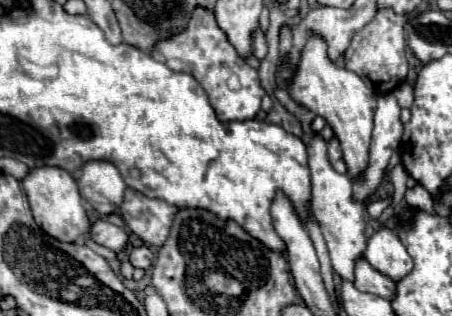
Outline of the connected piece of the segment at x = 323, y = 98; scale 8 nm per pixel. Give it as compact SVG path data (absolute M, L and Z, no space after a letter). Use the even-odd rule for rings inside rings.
M311 36L303 48L303 56L295 74L289 94L295 102L307 106L311 112L323 116L333 128L335 136L341 142L343 160L347 164L347 176L357 180L363 176L369 164L369 142L373 130L373 114L377 106L377 94L355 74L327 58L327 44L319 36Z

